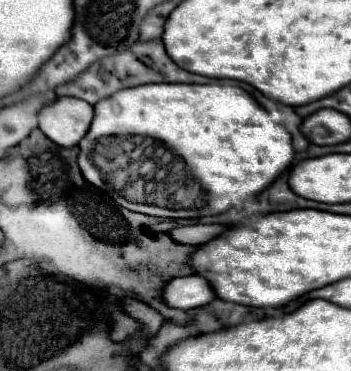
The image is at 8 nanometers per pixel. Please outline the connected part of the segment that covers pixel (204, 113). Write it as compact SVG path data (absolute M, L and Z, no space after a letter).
M149 83L121 89L95 105L95 119L79 149L77 163L83 177L111 195L121 207L129 209L143 203L179 213L191 211L189 215L177 213L175 219L201 219L241 207L249 197L257 197L281 177L295 159L291 133L237 85Z

